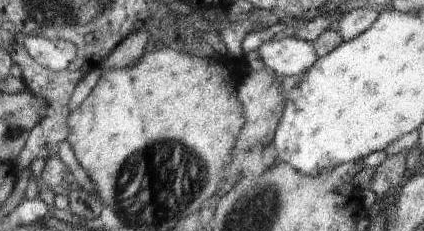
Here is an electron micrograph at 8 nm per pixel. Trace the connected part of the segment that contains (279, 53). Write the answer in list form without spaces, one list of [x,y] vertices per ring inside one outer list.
[[[275,38],[263,42],[257,50],[269,69],[279,78],[297,76],[315,64],[317,56],[311,42],[291,38]]]

